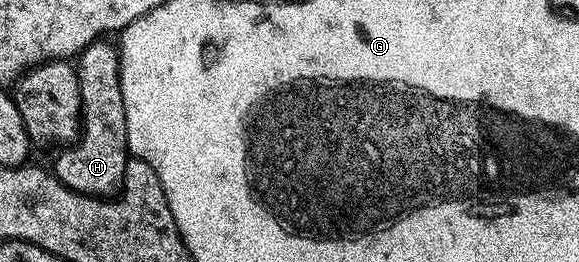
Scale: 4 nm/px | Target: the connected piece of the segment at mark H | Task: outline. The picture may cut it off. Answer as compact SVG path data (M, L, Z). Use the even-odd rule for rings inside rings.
M99 39L81 50L82 132L73 146L74 154L62 151L52 166L59 181L76 192L85 193L95 199L117 194L123 188L128 162L124 105L122 92L118 87L118 49L105 45L104 42L105 40Z

